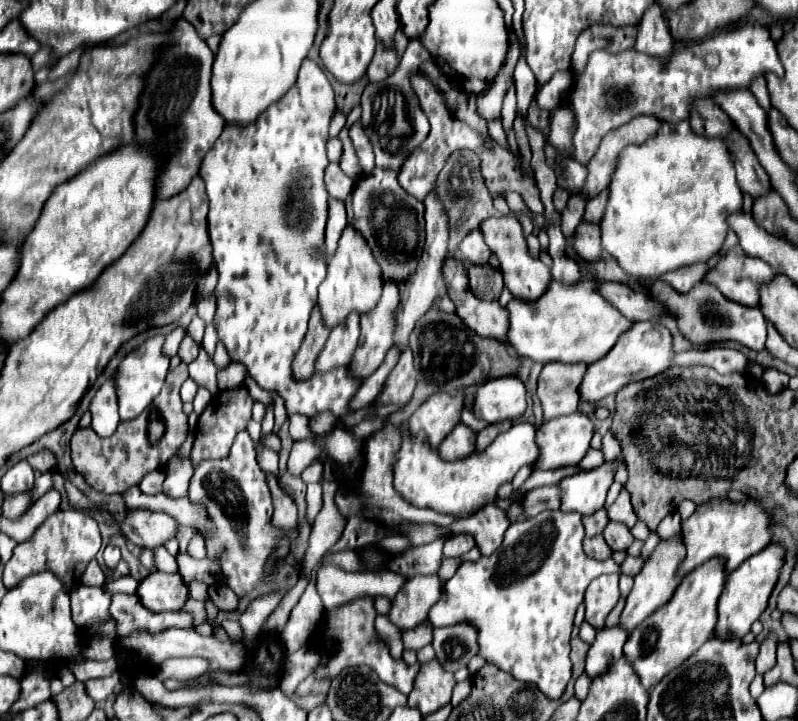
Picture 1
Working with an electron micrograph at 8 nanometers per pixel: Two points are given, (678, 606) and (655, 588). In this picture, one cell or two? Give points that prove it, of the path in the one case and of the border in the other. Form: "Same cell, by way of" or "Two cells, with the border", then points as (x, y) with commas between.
Two cells, with the border (629, 631), (634, 630), (638, 624), (641, 624), (648, 616), (651, 616), (652, 612), (667, 604), (678, 589), (678, 586), (682, 583), (683, 577)

